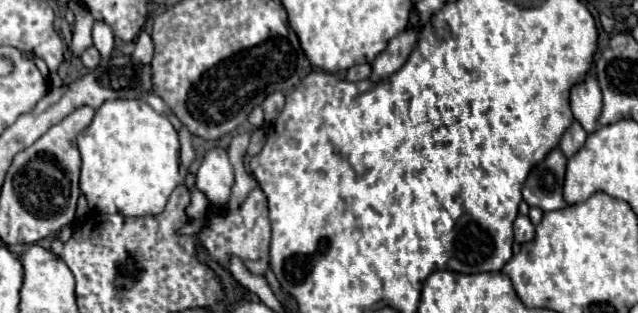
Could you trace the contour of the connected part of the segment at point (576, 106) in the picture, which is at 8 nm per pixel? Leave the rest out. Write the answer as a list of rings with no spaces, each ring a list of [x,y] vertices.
[[[589,73],[585,81],[571,87],[571,111],[587,133],[595,131],[597,117],[602,111],[602,93],[597,79]]]

